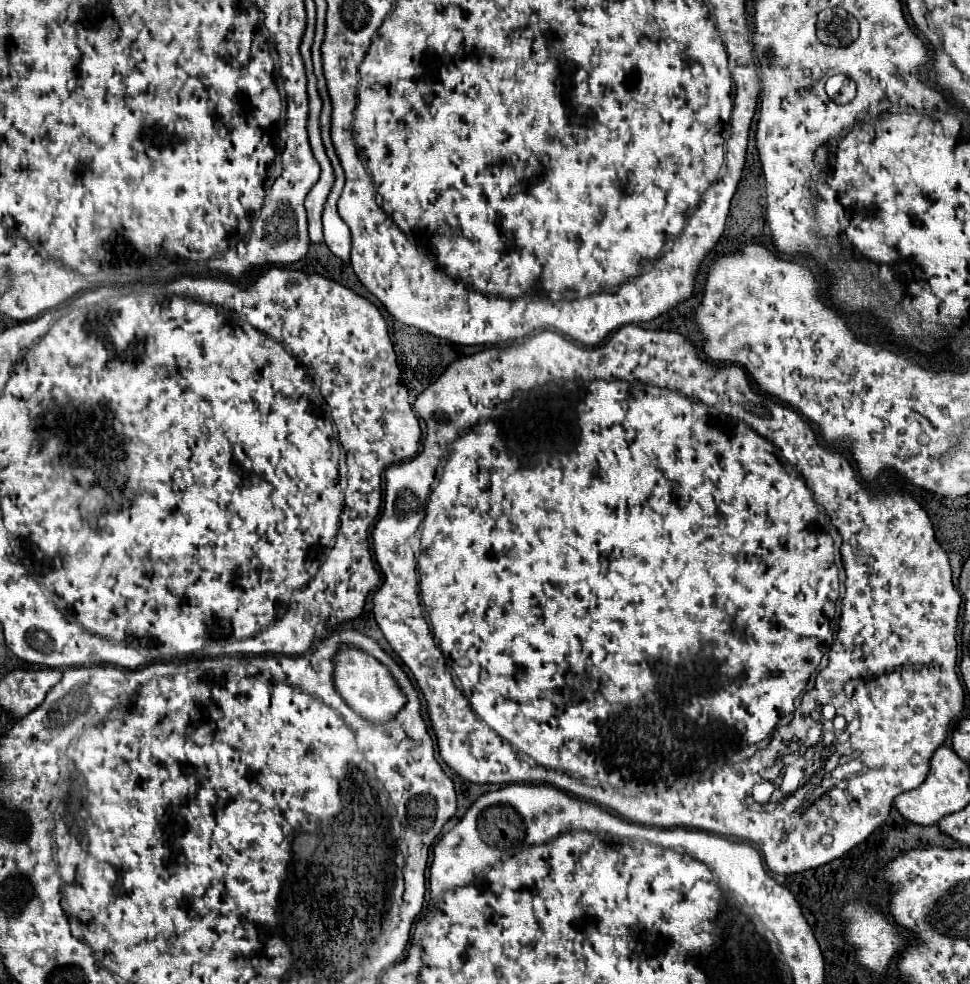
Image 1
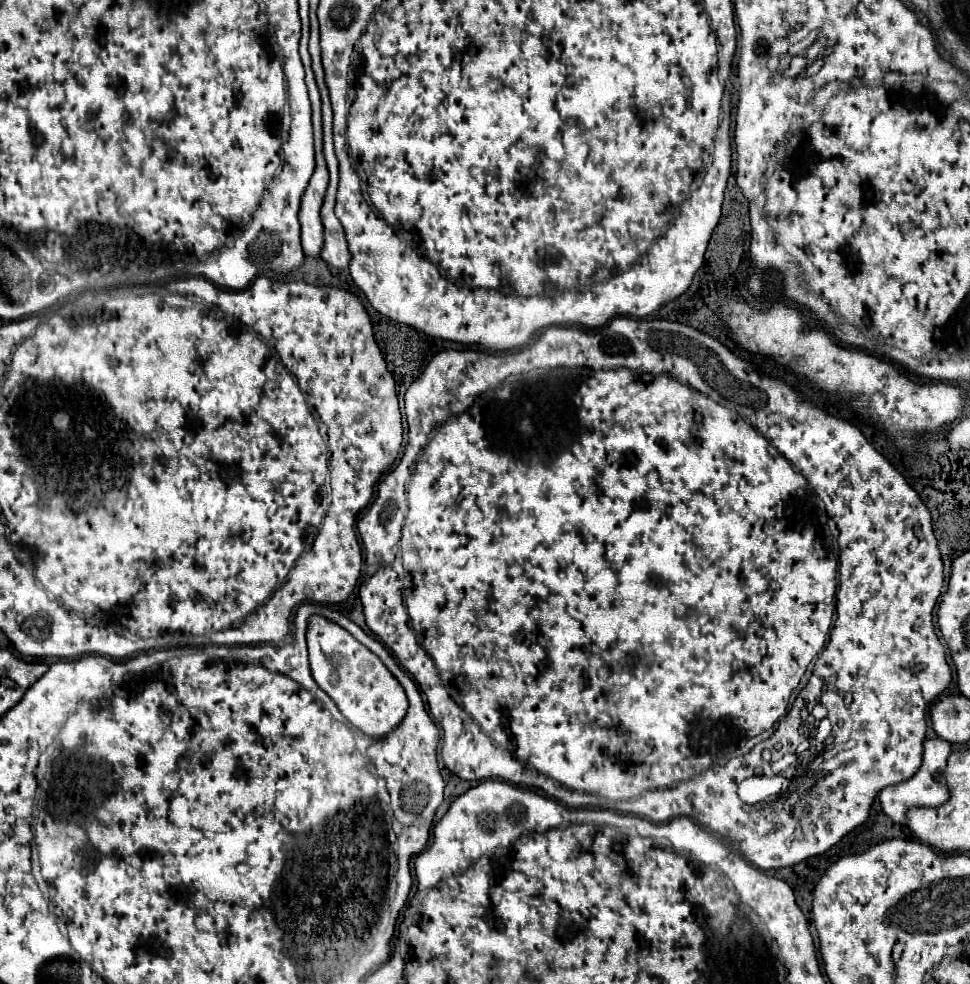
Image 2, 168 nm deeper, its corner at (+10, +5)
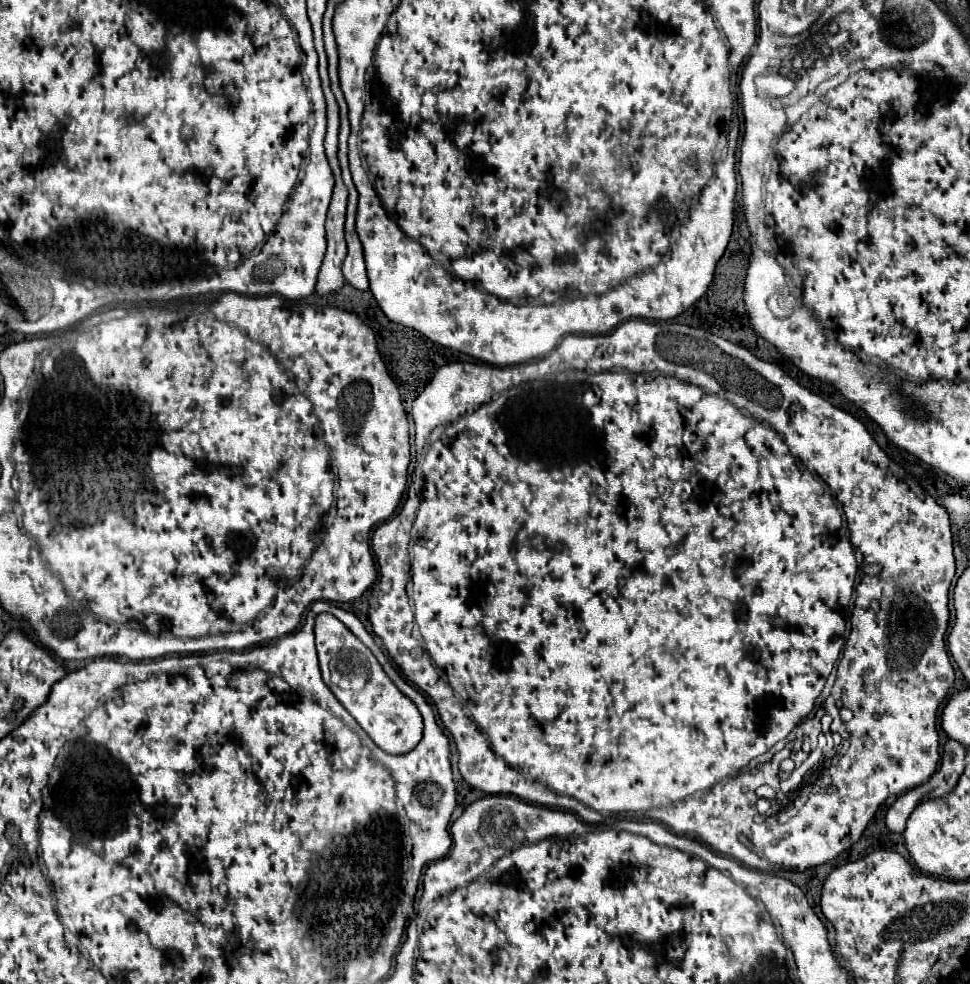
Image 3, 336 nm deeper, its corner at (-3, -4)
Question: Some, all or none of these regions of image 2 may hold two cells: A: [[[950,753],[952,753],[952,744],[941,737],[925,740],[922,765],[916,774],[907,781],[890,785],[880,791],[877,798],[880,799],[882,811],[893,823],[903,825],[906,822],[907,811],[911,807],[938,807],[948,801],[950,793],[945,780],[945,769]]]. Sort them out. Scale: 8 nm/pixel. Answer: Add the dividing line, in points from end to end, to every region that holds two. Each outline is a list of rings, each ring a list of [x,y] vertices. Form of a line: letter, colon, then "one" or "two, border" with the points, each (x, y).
A: one

